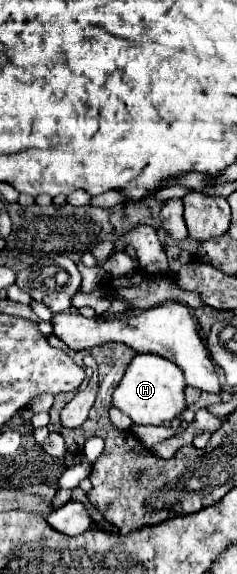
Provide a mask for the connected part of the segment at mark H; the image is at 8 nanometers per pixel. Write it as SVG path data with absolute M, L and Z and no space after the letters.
M138 353L128 365L122 381L118 383L112 405L126 413L136 425L168 425L186 409L184 389L184 373L178 369L178 365L152 353Z

